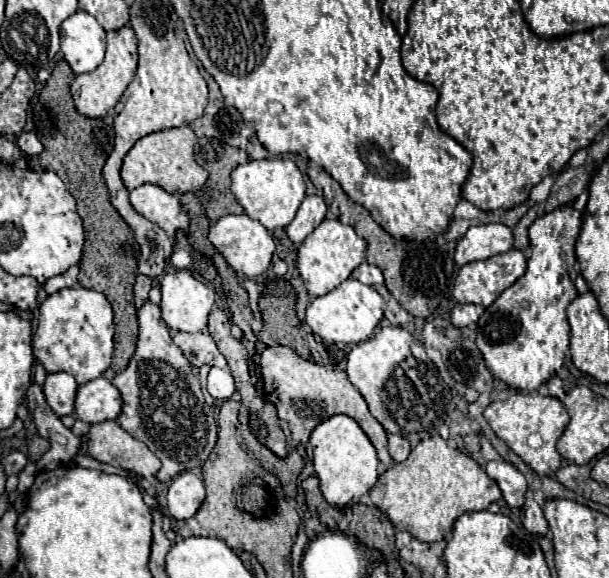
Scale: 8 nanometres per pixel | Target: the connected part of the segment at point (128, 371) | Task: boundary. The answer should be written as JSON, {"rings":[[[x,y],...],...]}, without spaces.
{"rings":[[[147,300],[137,316],[139,340],[135,354],[127,368],[111,380],[123,398],[123,410],[115,422],[133,438],[149,446],[163,464],[157,472],[157,480],[169,482],[173,476],[193,470],[207,460],[217,442],[217,424],[209,424],[203,412],[205,400],[199,386],[199,368],[195,368],[173,344],[161,320],[159,306]]]}

